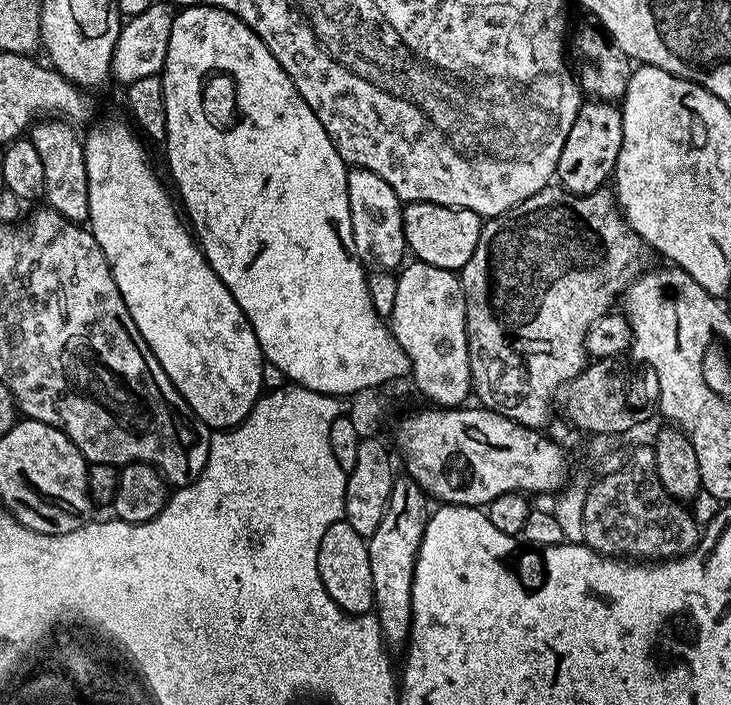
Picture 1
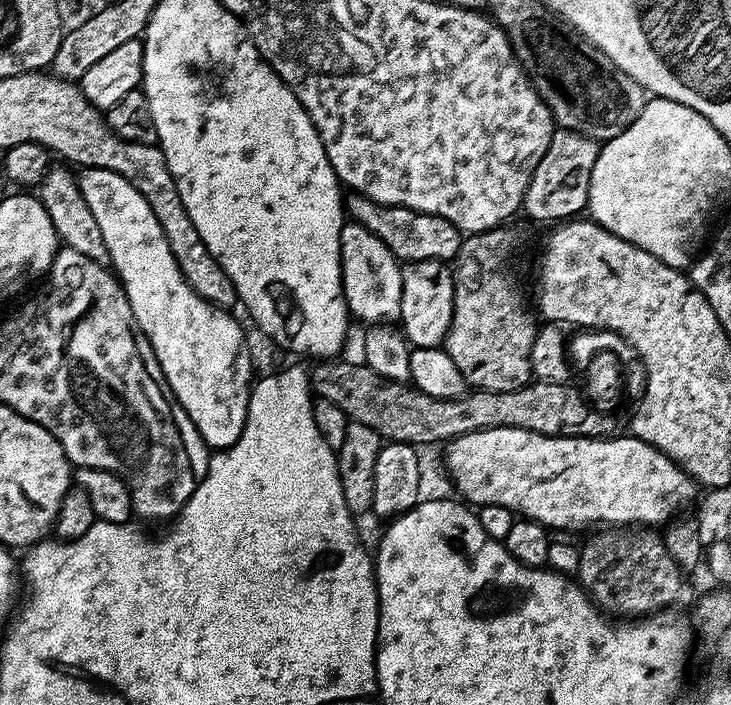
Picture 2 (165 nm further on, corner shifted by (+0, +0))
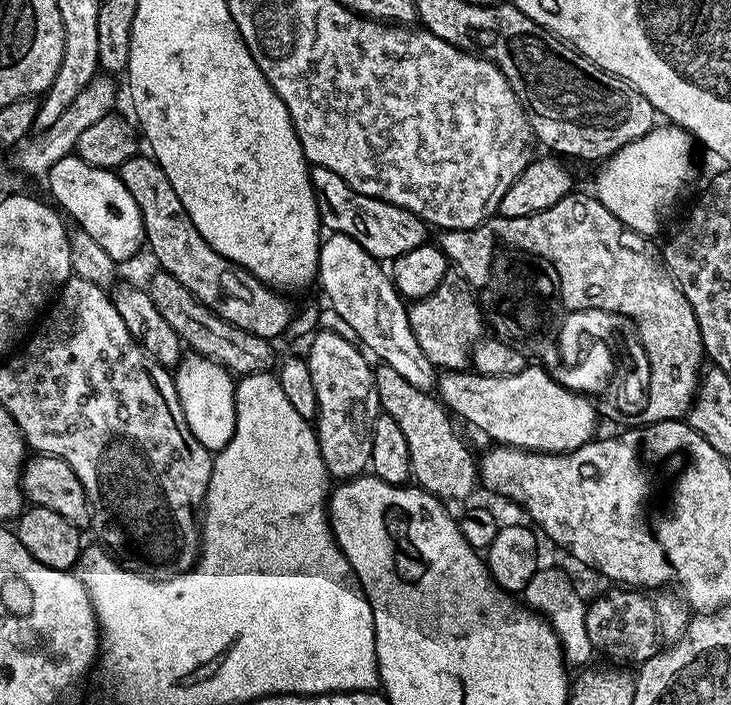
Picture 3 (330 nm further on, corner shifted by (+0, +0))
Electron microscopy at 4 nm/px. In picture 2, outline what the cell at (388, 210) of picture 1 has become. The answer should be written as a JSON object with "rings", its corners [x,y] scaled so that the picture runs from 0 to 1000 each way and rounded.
{"rings":[[[486,315],[472,316],[465,333],[465,365],[468,366],[468,411],[476,441],[483,450],[498,454],[499,461],[542,457],[547,451],[550,428],[549,370],[517,338],[501,326],[501,321]]]}

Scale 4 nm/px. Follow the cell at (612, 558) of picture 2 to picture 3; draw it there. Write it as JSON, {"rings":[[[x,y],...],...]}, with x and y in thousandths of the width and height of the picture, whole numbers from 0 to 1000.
{"rings":[[[837,831],[833,833],[833,840],[826,840],[822,843],[821,847],[817,848],[815,852],[808,852],[808,855],[804,857],[804,870],[802,871],[802,899],[807,899],[807,911],[810,912],[811,921],[814,921],[814,923],[817,926],[821,925],[824,929],[826,930],[833,930],[833,933],[830,933],[833,938],[837,939],[847,939],[850,943],[854,945],[874,945],[878,942],[882,942],[884,938],[886,938],[889,935],[891,930],[895,929],[896,925],[899,925],[900,922],[900,904],[897,899],[897,860],[896,855],[893,855],[893,852],[891,850],[886,851],[882,844],[882,841],[880,838],[871,837],[869,834],[862,834],[858,831]]]}

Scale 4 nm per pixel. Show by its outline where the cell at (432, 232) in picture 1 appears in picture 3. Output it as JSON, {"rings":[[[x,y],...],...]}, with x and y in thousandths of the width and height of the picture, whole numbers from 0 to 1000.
{"rings":[[[446,235],[428,237],[425,247],[439,319],[450,330],[461,329],[473,332],[473,338],[484,338],[484,343],[490,343],[495,355],[501,355],[501,360],[513,369],[535,372],[550,360],[561,360],[561,355],[587,345],[587,319],[572,304],[484,271],[468,251],[457,247],[457,241],[446,241]]]}

